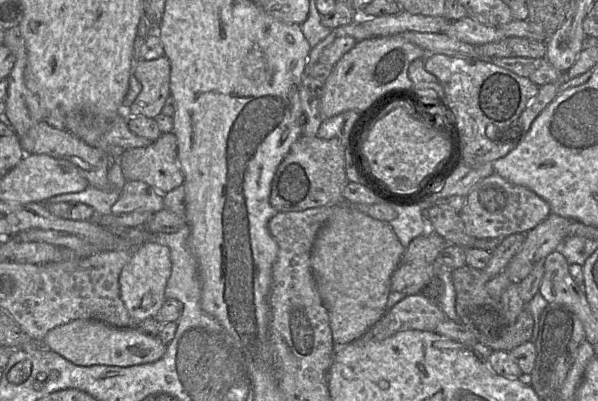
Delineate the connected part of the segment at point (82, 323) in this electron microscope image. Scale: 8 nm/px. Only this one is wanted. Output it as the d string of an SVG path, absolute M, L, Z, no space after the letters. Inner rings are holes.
M76 319L50 330L42 340L44 347L79 366L108 365L128 367L153 363L167 349L158 337L150 337L135 327L116 328L96 319Z

